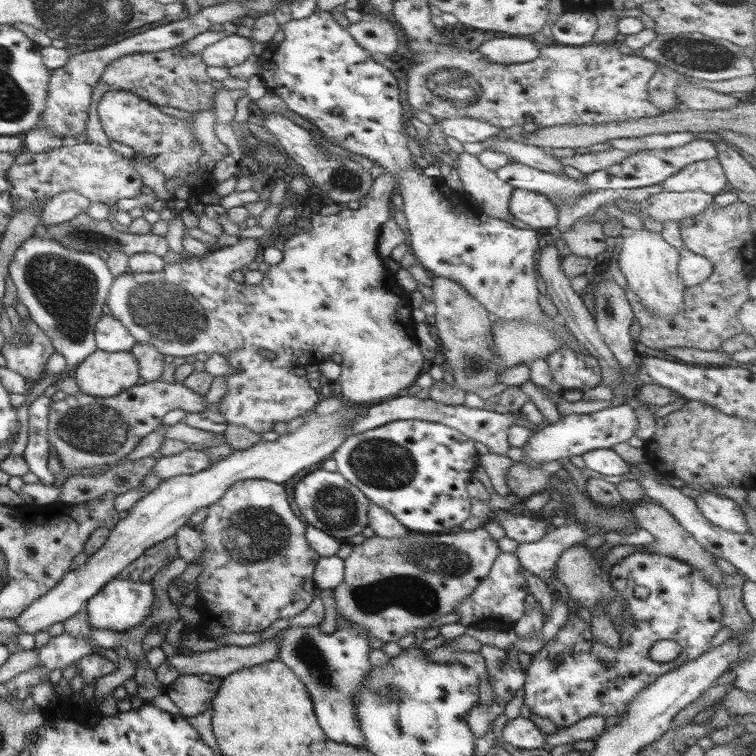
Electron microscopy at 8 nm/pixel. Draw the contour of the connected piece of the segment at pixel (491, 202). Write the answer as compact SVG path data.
M462 151L458 154L456 173L461 179L464 199L478 205L478 210L499 221L507 221L512 187L497 178L493 171L486 170L476 156Z

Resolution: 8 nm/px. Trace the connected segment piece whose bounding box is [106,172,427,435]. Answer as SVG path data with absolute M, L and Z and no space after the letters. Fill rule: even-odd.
M383 172L377 178L372 180L372 186L369 193L360 201L360 207L357 210L341 210L333 216L319 216L319 214L311 214L309 219L309 229L303 234L291 236L281 250L281 260L269 267L263 273L263 279L255 285L246 283L238 283L229 277L231 272L240 269L243 265L253 266L254 257L257 254L257 243L255 239L239 238L239 241L233 246L218 247L211 253L205 253L201 257L191 257L184 255L180 262L164 265L161 272L142 272L131 273L125 272L114 277L111 283L108 296L106 297L109 315L119 320L127 332L136 340L143 344L151 344L161 354L169 356L191 356L203 352L203 354L221 354L225 358L229 368L235 370L234 374L225 375L225 394L220 398L221 402L217 405L217 412L225 418L227 424L235 424L235 426L243 426L255 434L271 431L271 428L279 422L289 422L296 416L305 416L315 408L318 403L317 389L309 387L308 380L304 376L298 376L291 373L293 368L304 368L308 364L321 363L328 360L328 357L335 352L341 356L340 375L337 382L340 386L341 399L347 400L348 404L359 404L363 406L381 403L387 399L392 399L404 393L404 391L413 384L415 378L426 368L425 362L417 339L415 338L414 321L411 317L412 307L410 306L408 293L401 289L394 279L393 273L383 264L382 257L377 253L377 238L380 234L380 228L389 220L390 210L389 202L391 193L396 190L398 184L398 176L394 172ZM259 350L267 350L273 352L271 360L264 358L259 354Z

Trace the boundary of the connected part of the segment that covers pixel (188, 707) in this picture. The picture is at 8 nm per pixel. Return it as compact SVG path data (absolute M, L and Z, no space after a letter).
M180 675L169 685L164 693L179 709L182 717L194 717L209 707L219 689L220 680L210 675Z

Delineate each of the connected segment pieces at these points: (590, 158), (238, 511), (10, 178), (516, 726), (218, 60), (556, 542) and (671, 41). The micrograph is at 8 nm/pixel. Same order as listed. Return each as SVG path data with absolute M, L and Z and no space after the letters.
M605 149L599 152L585 154L575 153L569 158L556 158L562 165L570 166L583 175L591 175L593 172L604 170L613 164L623 161L626 156L635 155L635 151L620 151L619 149Z
M238 480L221 495L221 498L219 498L217 502L209 505L206 509L207 516L205 516L198 526L200 539L201 542L203 542L203 552L199 554L197 562L193 562L193 564L200 564L202 566L202 571L195 578L195 590L200 594L200 597L194 608L200 614L200 618L197 624L195 624L194 630L199 632L200 630L208 629L209 632L211 632L211 635L199 632L200 638L218 641L229 631L236 633L261 632L262 630L265 630L271 622L275 622L275 620L279 620L279 618L288 619L297 616L297 614L309 606L309 603L314 597L313 590L315 590L313 572L315 564L320 556L309 547L309 543L307 543L305 535L303 535L305 534L305 526L291 511L291 506L289 506L289 502L287 502L287 494L280 484L275 484L268 480Z
M75 143L72 146L52 148L42 153L15 154L13 164L4 178L10 185L9 203L15 212L44 207L49 198L61 192L74 191L90 204L102 203L108 208L117 200L135 198L141 194L141 178L135 171L134 162L123 158L110 147L96 143Z
M517 716L504 724L501 730L501 739L513 747L533 752L536 748L542 748L545 735L537 729L535 723Z
M230 29L227 36L200 51L201 62L206 66L217 66L226 71L231 66L237 66L247 60L249 54L252 54L252 46L251 40L235 35Z
M567 520L564 525L550 527L537 542L519 543L514 553L521 568L538 576L548 586L557 586L560 589L553 567L562 551L571 548L573 544L583 543L588 533L590 532L581 524Z
M699 33L656 35L655 39L637 50L636 53L680 75L709 82L729 80L737 76L751 76L754 72L753 61L743 55L741 47L729 41L709 38Z

